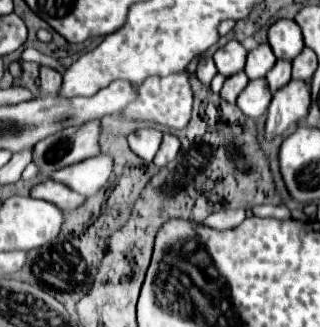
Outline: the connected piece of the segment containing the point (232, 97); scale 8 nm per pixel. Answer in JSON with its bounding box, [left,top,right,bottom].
[221,73,249,105]

